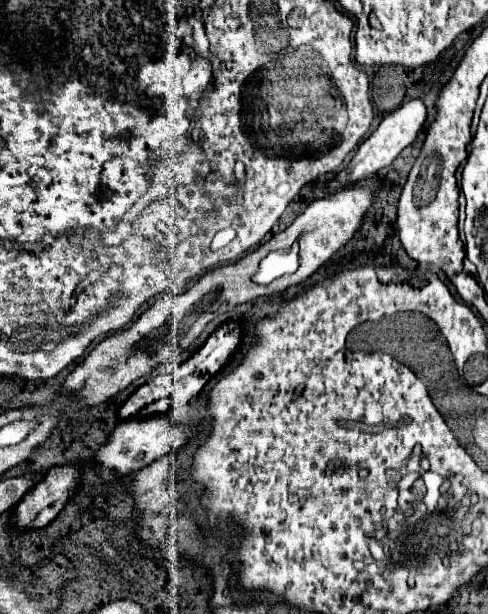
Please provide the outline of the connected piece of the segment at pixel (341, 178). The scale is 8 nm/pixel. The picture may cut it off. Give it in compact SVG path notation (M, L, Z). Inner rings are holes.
M422 99L406 101L406 103L400 105L396 111L392 111L390 115L386 115L386 117L382 119L382 123L378 125L376 133L372 133L372 135L358 147L358 151L356 151L354 159L350 161L350 165L338 173L338 177L330 183L330 187L332 187L332 189L338 189L338 187L342 187L342 185L350 185L350 183L362 181L362 179L370 177L372 173L376 173L378 169L388 167L388 165L398 157L398 153L400 153L404 147L408 147L408 145L416 139L416 135L418 135L418 131L422 129L426 117L428 117L428 109L426 109L426 105L424 105Z

